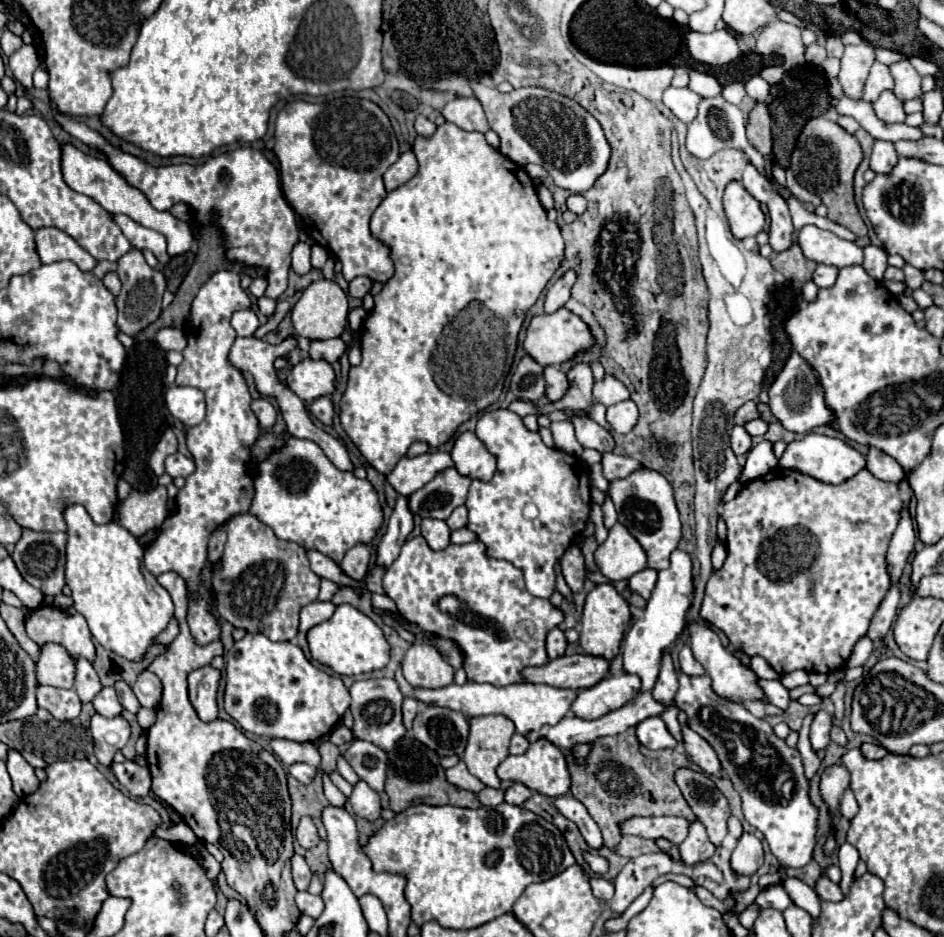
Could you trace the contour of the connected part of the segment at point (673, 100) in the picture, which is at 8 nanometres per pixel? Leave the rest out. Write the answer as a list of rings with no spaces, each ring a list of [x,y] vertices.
[[[668,87],[664,91],[662,97],[664,105],[682,121],[682,123],[690,123],[696,113],[698,113],[698,103],[700,103],[700,95],[696,95],[694,91],[690,91],[688,87],[684,89],[676,89],[676,87]]]

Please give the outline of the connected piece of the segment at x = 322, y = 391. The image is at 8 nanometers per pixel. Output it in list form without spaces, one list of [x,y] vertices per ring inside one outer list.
[[[304,359],[298,365],[294,365],[288,373],[288,387],[302,399],[302,401],[314,401],[324,395],[334,393],[336,375],[332,365],[326,361],[312,361]]]

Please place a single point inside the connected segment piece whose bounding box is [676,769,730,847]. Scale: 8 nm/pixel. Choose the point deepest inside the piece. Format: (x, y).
(711, 808)

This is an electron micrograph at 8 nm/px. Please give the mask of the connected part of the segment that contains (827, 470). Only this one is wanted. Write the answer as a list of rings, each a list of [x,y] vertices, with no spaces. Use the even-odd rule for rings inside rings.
[[[808,433],[804,439],[788,443],[788,447],[784,451],[784,457],[780,459],[780,465],[786,467],[786,469],[794,469],[794,471],[800,471],[804,475],[810,475],[810,477],[814,477],[822,483],[838,485],[838,483],[844,483],[844,481],[852,479],[860,469],[864,469],[866,459],[854,447],[846,445],[844,441],[840,441],[836,437]]]

